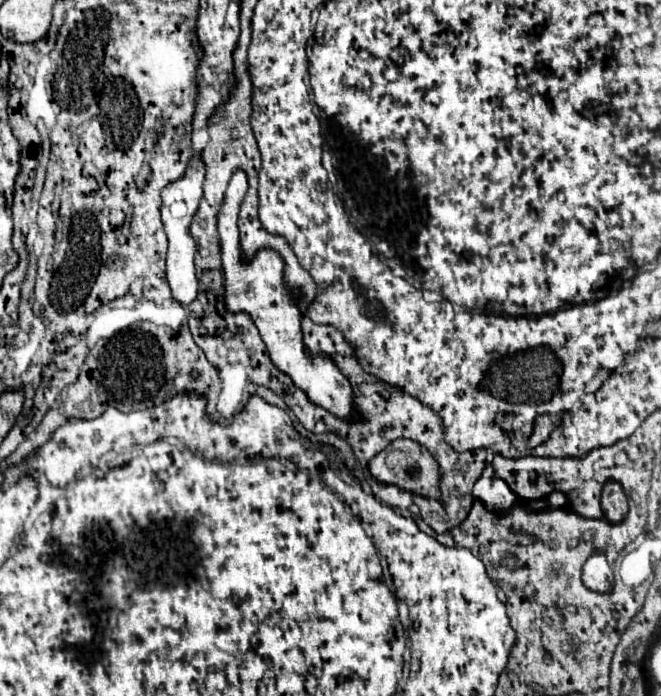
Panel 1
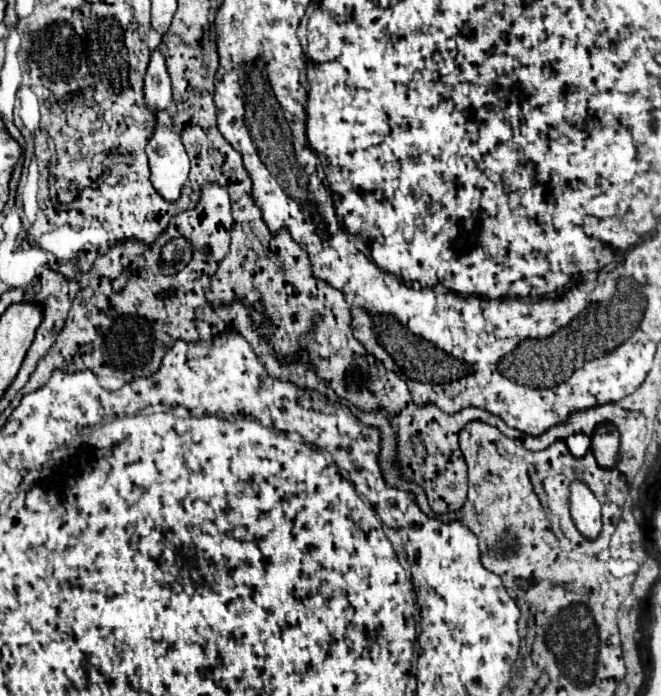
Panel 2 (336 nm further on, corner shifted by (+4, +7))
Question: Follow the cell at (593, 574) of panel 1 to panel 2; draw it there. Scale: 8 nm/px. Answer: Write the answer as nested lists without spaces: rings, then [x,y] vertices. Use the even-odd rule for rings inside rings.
[[[581,481],[571,485],[571,517],[585,539],[597,539],[601,535],[601,505]]]

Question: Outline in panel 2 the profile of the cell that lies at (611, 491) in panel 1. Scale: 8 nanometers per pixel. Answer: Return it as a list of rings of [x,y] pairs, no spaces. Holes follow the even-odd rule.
[[[597,425],[591,437],[591,451],[597,459],[599,467],[615,467],[617,451],[619,451],[619,433],[613,425]]]

